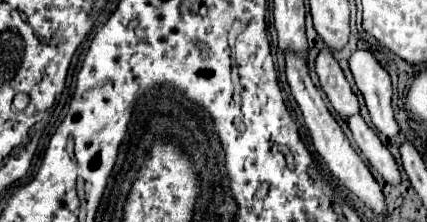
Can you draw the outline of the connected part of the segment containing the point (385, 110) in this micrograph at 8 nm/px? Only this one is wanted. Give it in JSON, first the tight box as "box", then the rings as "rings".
{"box":[349,50,401,138],"rings":[[[359,50],[349,58],[349,66],[355,78],[359,92],[365,98],[365,104],[371,114],[371,122],[375,124],[377,132],[385,134],[387,138],[399,136],[401,128],[395,120],[393,106],[391,106],[391,78],[381,68],[381,64],[373,58],[371,52]]]}

